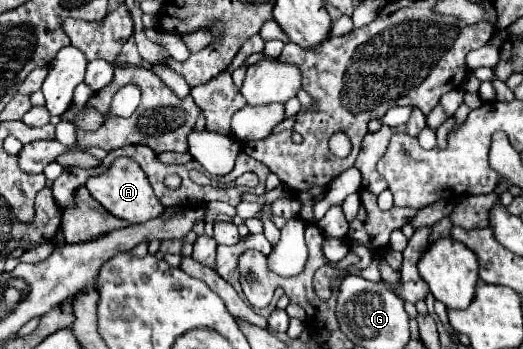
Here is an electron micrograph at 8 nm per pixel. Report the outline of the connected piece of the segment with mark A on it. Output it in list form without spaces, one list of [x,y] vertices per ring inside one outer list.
[[[118,157],[102,175],[88,177],[86,189],[108,213],[128,223],[144,223],[148,219],[158,217],[164,211],[160,201],[156,201],[156,195],[152,191],[148,177],[140,169],[140,165],[136,165],[136,161],[132,161],[130,157]]]

